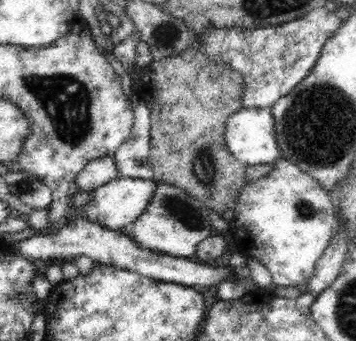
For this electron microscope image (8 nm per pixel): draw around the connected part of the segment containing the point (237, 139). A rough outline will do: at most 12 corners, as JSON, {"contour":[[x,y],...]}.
{"contour":[[271,108],[226,120],[226,146],[246,165],[276,163]]}

